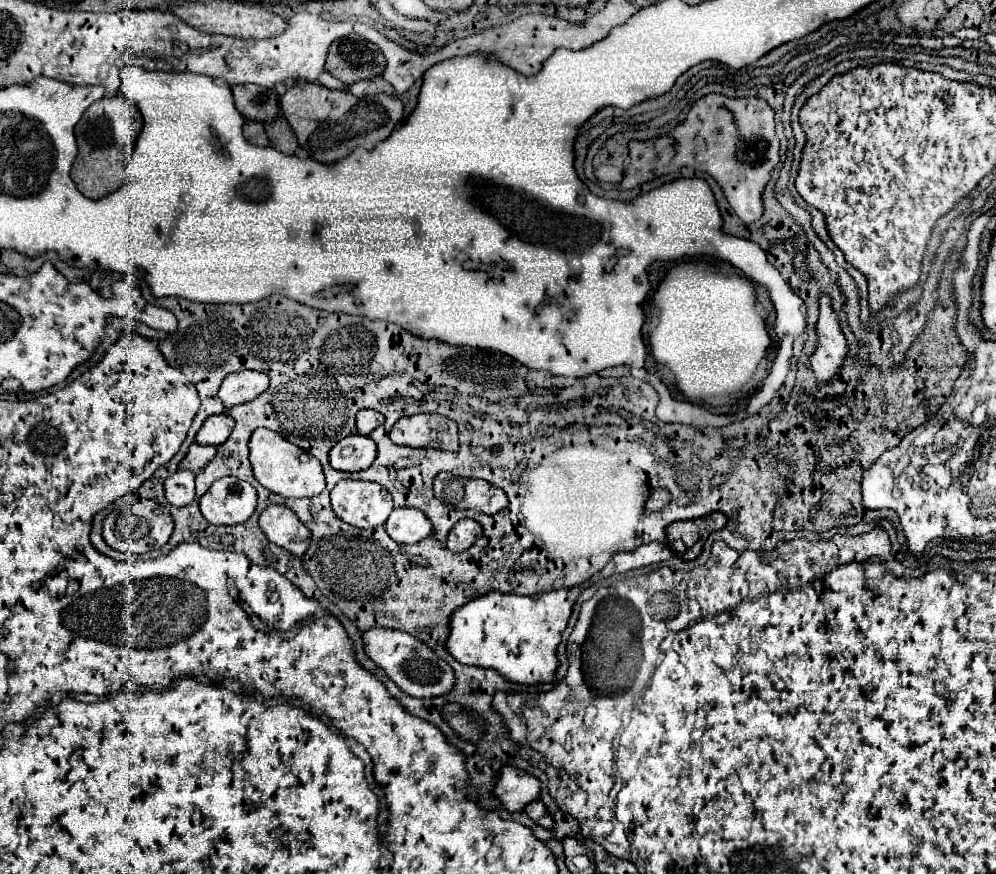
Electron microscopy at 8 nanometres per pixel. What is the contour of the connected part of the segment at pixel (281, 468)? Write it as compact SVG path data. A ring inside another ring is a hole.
M268 428L254 430L250 438L250 462L256 480L270 492L284 496L284 498L304 498L304 496L318 496L326 488L324 472L320 462L304 452L302 448L284 440L278 432Z

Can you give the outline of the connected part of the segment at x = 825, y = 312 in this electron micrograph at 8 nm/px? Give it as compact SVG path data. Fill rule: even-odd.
M820 306L816 334L818 344L816 352L810 358L810 364L816 380L826 384L830 382L832 376L840 372L848 356L848 342L844 338L844 332L840 330L840 320L838 314L832 310L832 306Z

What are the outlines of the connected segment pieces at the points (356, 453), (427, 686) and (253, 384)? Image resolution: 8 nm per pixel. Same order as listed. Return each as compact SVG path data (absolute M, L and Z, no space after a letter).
M348 436L330 450L330 466L342 472L366 470L376 458L376 446L370 436Z
M372 628L368 632L362 632L362 644L366 656L386 672L386 676L406 694L414 698L434 698L444 696L454 686L454 674L452 668L436 658L436 654L422 642L418 642L414 636L392 630L392 628Z
M244 370L244 372L234 372L228 378L224 378L218 398L226 408L250 402L258 398L270 384L268 374L258 372L258 370Z

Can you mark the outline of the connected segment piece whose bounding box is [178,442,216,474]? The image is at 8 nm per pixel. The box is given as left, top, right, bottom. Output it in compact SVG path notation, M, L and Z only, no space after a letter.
M194 442L188 448L188 454L182 458L182 462L178 464L178 468L188 470L188 472L198 472L200 468L204 468L212 458L216 456L216 448L214 446L202 446L198 442Z

